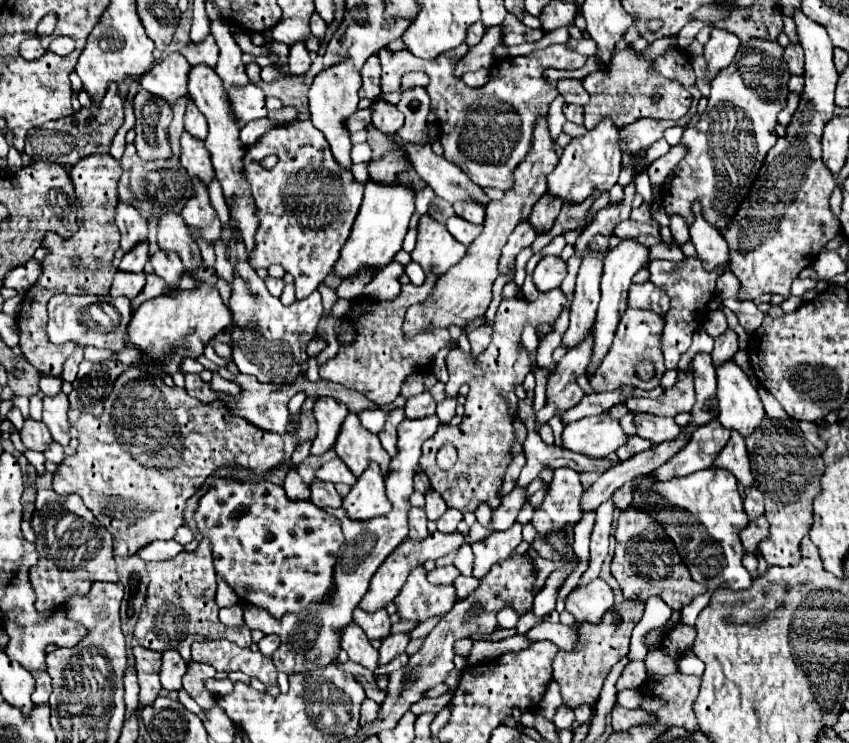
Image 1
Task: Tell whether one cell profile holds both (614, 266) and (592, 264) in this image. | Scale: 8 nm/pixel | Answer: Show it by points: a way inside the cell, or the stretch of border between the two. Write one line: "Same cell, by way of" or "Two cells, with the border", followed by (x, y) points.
Two cells, with the border (592, 331), (592, 329), (594, 328), (594, 323), (596, 320), (596, 315), (598, 312), (600, 302), (600, 283), (602, 280), (605, 253)

